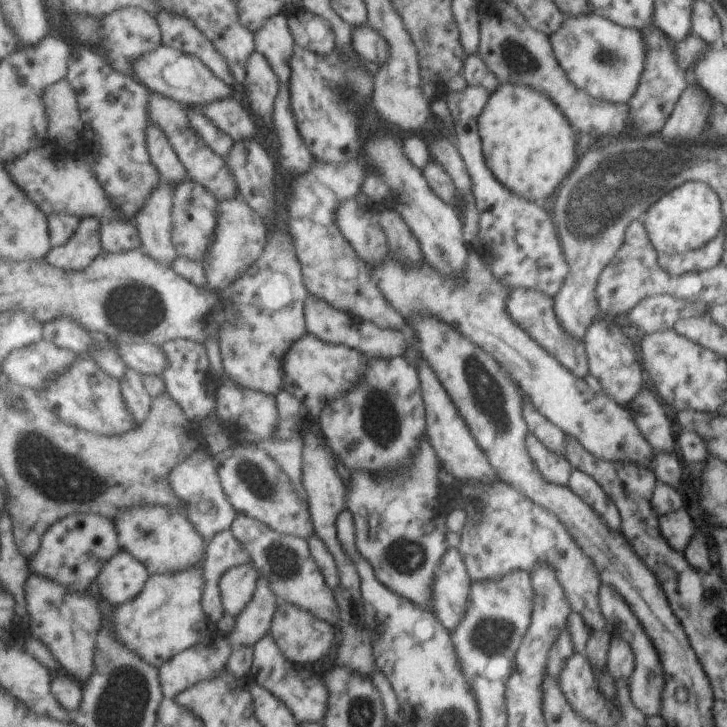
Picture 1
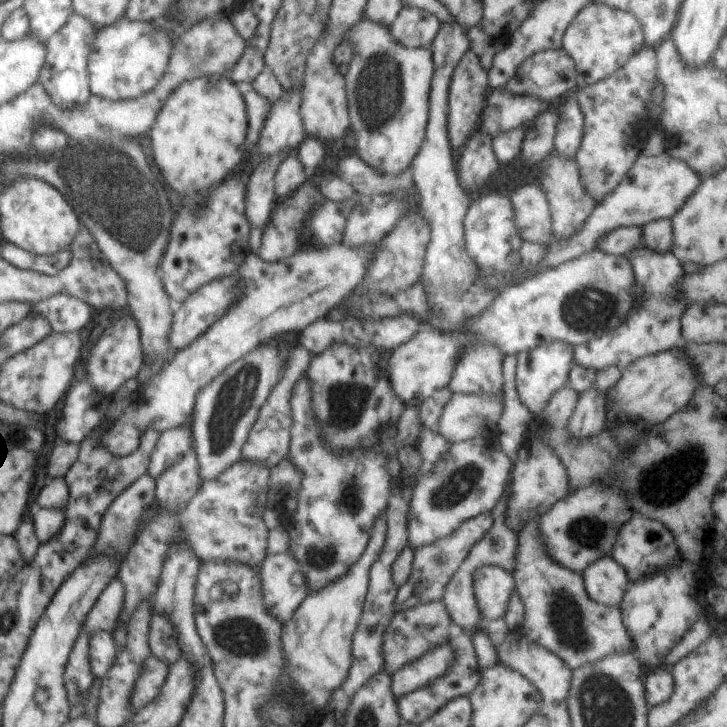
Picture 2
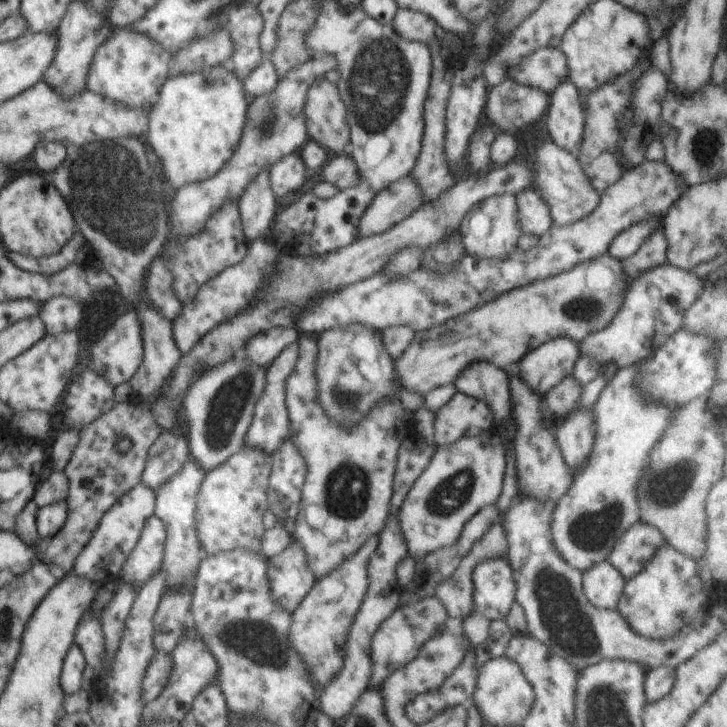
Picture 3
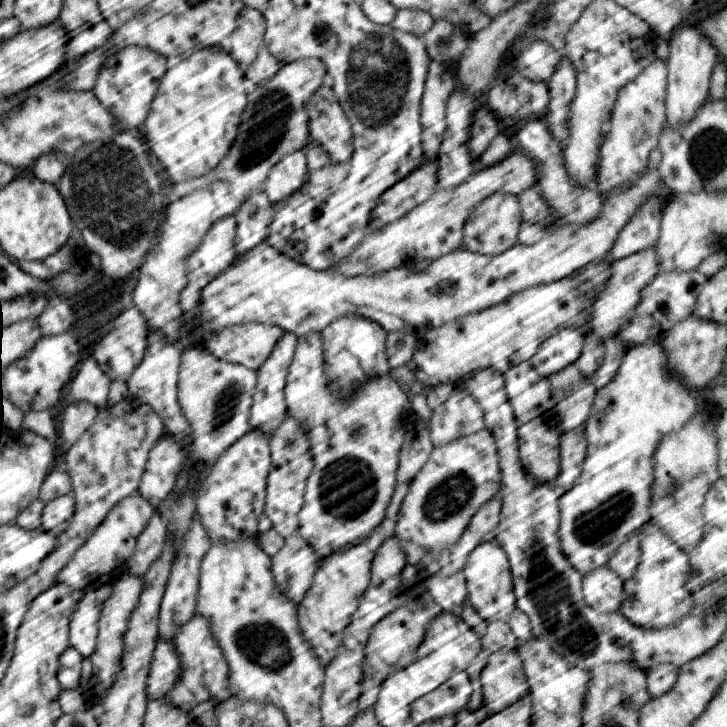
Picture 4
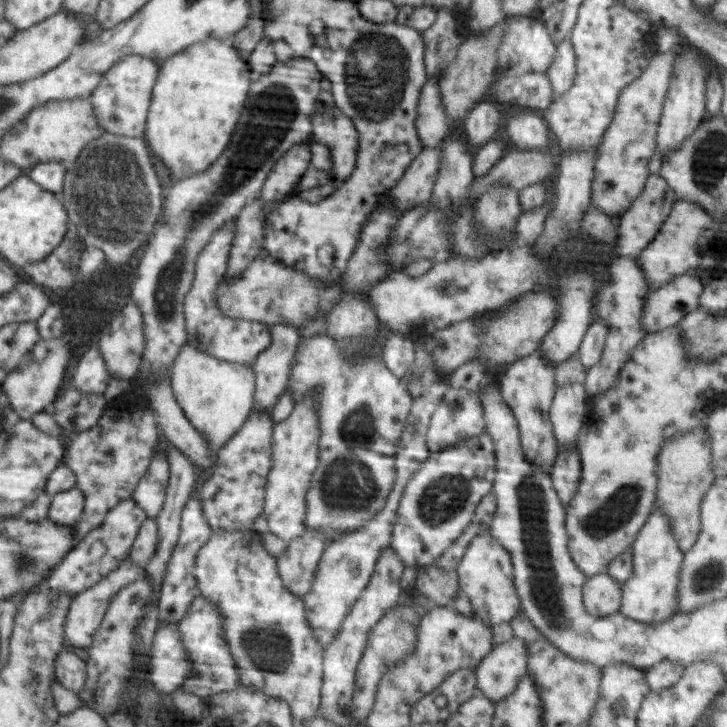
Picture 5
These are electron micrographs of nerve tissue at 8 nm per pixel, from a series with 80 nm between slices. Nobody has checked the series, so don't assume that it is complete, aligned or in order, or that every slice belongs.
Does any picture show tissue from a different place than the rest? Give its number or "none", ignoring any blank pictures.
none

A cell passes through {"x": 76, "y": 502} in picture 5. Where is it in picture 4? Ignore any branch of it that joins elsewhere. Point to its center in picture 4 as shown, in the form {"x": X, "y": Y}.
{"x": 57, "y": 514}

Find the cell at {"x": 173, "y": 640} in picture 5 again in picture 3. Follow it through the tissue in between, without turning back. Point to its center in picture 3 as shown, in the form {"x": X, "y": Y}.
{"x": 157, "y": 675}

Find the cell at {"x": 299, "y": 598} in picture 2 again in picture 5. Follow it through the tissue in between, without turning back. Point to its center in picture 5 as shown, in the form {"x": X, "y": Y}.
{"x": 297, "y": 566}

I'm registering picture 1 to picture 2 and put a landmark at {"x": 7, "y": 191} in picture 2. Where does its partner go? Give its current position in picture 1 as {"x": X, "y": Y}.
{"x": 719, "y": 191}

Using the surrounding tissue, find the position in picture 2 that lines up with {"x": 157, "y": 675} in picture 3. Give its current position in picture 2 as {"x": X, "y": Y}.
{"x": 157, "y": 675}

